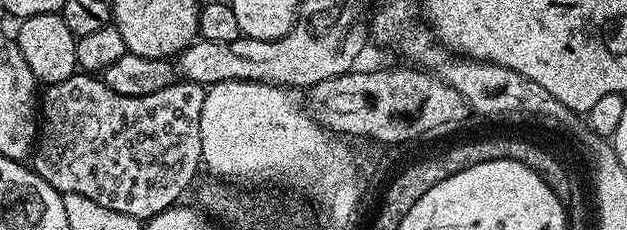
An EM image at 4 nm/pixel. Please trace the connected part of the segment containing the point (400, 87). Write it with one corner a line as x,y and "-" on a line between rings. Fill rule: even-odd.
399,66
396,70
362,70
356,68
349,74
333,76
329,80
321,80
321,84
306,87
305,105
311,119
330,130
332,134
339,134
342,130
354,130
356,133
374,134
376,139
388,139
393,144
411,142
422,134
431,134
442,126
455,126
463,122
469,115
467,101
449,84
436,78
434,73
422,68
408,68

